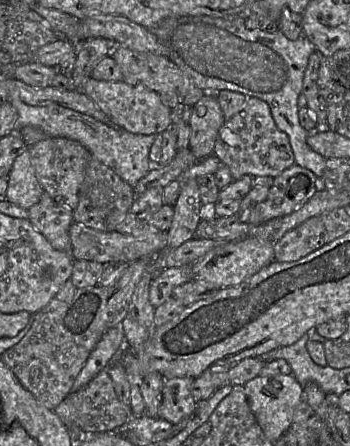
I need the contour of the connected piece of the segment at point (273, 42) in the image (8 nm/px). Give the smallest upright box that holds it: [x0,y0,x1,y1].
[151,16,326,179]

